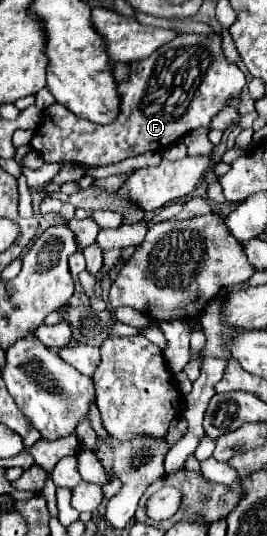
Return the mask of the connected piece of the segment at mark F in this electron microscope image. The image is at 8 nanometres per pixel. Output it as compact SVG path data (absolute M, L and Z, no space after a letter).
M177 32L169 44L163 44L145 60L137 60L129 64L129 78L125 82L117 82L117 94L121 96L121 108L117 120L113 120L107 126L93 124L89 120L81 120L79 116L73 116L67 108L61 104L53 104L45 108L43 120L39 128L35 130L35 136L31 138L29 146L45 160L45 162L77 162L85 166L107 166L121 162L129 156L141 154L141 152L161 152L169 144L175 144L179 138L183 138L187 132L209 126L213 116L217 116L227 104L229 98L239 96L243 86L247 84L245 74L231 64L221 48L221 34L185 34Z

